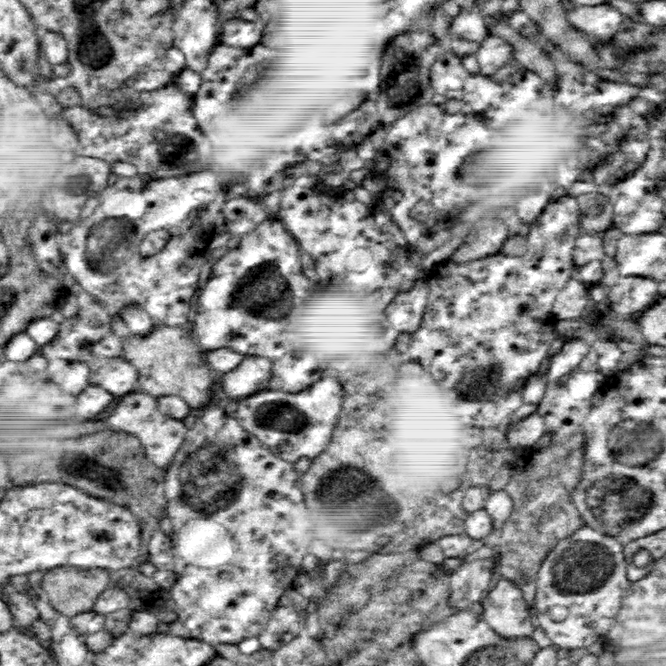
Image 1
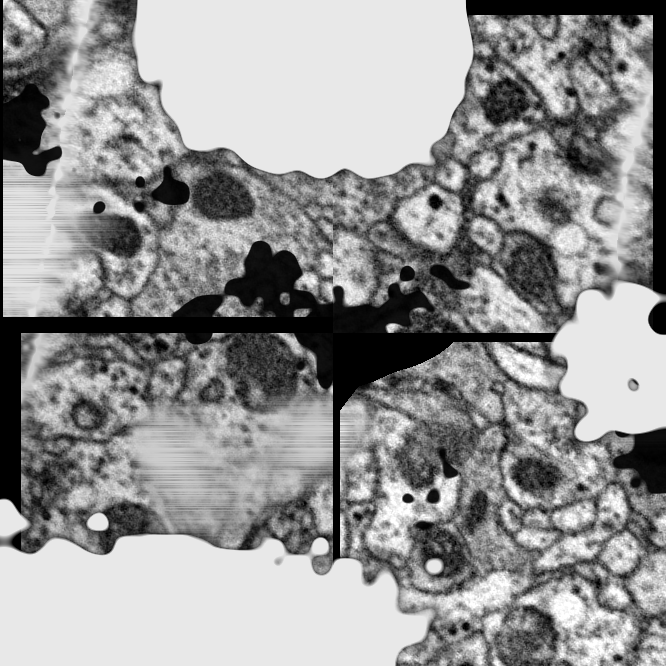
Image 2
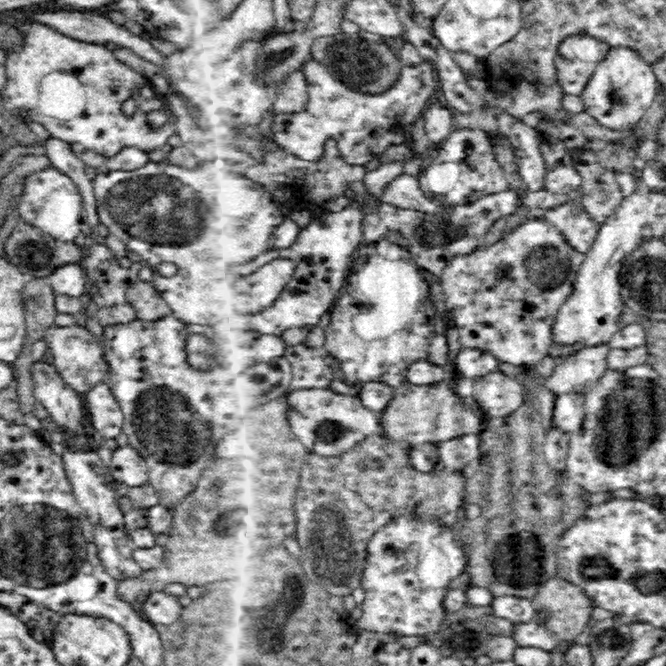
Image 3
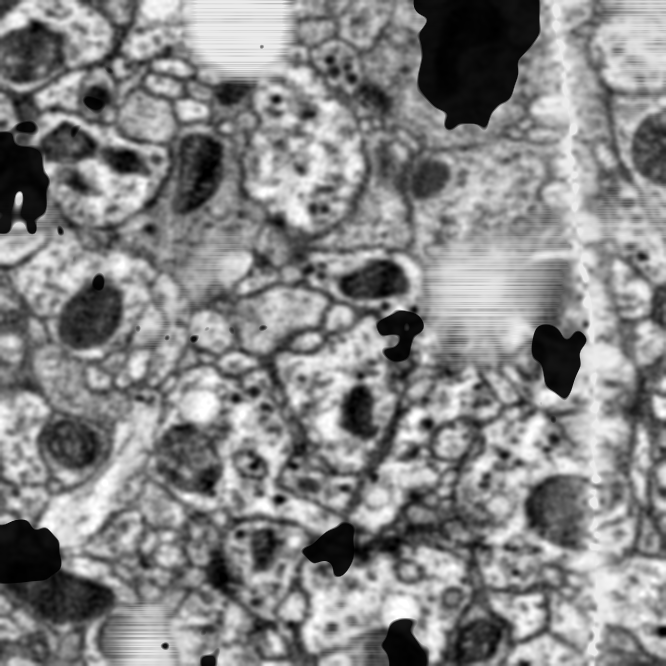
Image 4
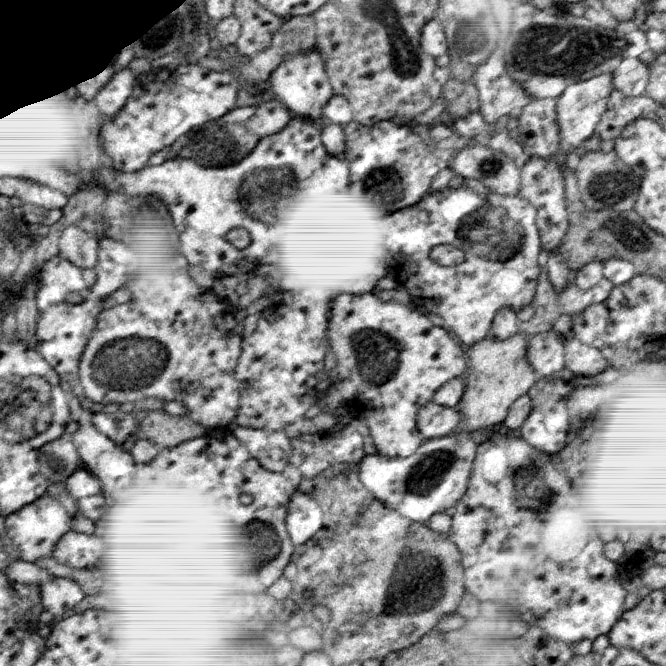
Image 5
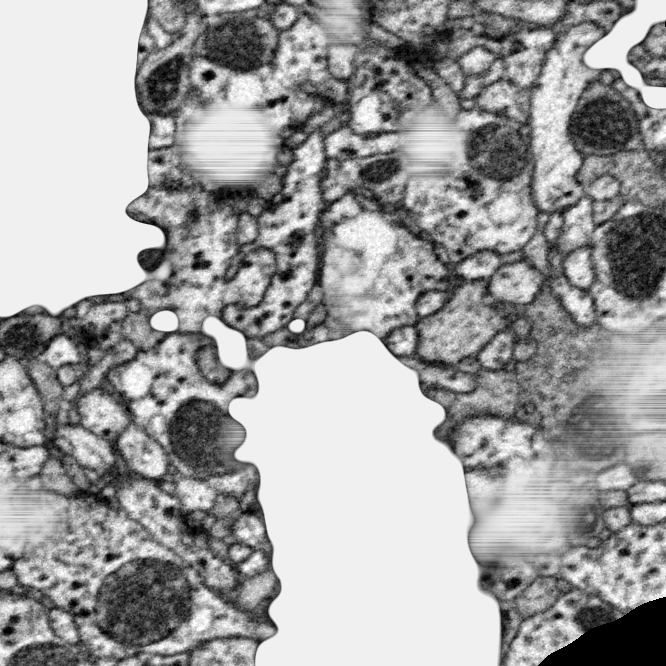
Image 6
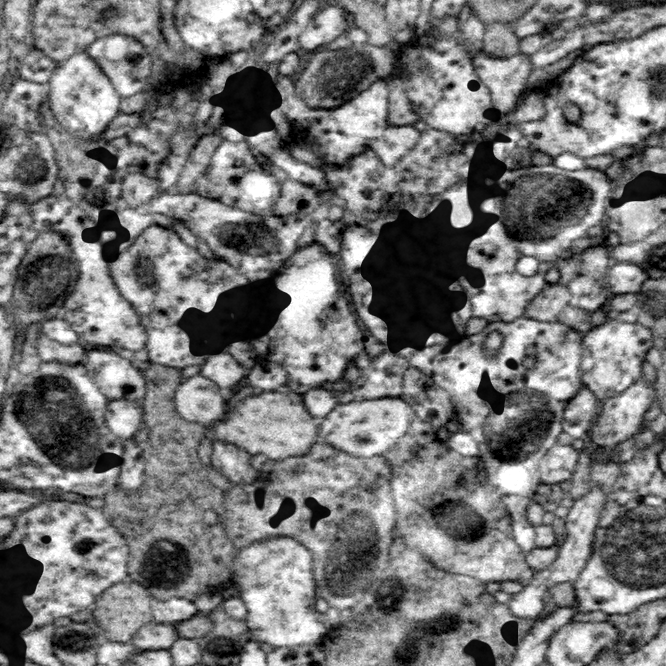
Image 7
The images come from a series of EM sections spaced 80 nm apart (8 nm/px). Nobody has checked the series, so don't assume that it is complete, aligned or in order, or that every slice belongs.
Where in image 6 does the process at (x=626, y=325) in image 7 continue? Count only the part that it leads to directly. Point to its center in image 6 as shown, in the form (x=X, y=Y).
(x=101, y=412)

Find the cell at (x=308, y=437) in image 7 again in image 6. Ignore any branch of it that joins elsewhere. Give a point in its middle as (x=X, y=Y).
(x=462, y=329)

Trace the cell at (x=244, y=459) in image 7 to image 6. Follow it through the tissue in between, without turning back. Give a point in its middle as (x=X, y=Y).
(x=497, y=354)

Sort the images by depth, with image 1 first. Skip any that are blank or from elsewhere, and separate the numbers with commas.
1, 5, 2, 4, 6, 3, 7

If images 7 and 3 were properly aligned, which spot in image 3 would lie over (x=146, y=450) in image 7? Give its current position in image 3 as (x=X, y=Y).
(x=540, y=446)

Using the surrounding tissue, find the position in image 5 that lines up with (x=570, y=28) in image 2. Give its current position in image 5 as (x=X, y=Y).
(x=424, y=274)

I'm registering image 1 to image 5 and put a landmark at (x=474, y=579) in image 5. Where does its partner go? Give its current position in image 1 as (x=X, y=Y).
(x=305, y=530)

